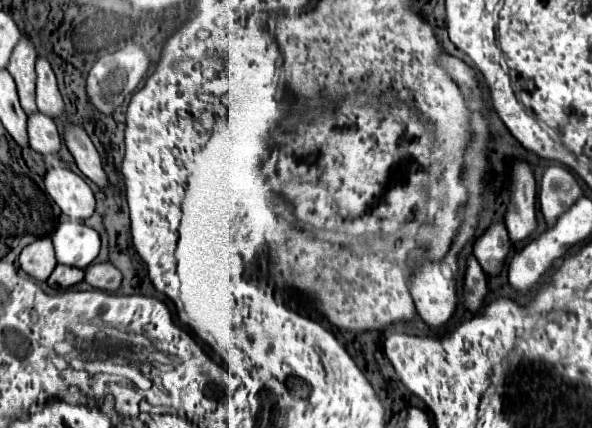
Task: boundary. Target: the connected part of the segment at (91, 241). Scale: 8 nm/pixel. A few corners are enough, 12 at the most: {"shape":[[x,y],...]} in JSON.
{"shape":[[62,222],[52,234],[56,260],[88,268],[100,236],[84,222]]}

